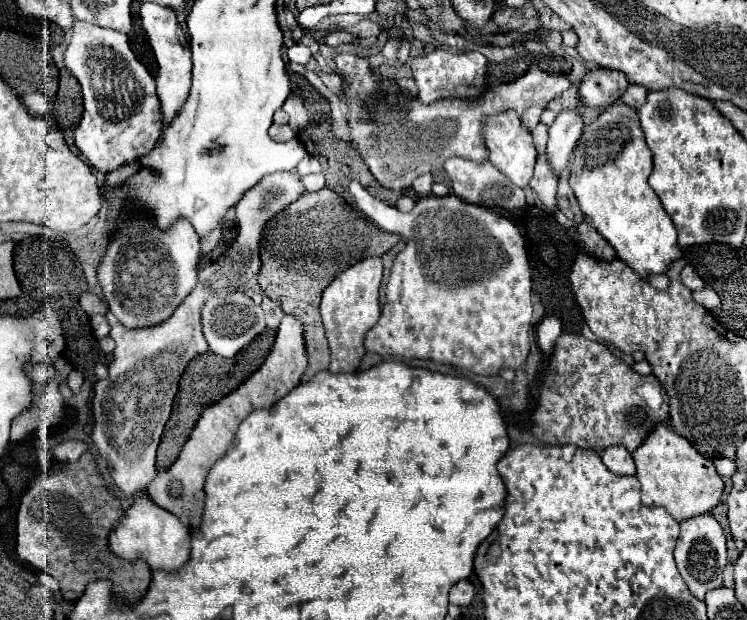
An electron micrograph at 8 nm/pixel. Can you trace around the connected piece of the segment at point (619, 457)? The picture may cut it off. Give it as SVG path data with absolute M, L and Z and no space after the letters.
M611 446L603 454L603 464L617 476L635 476L635 462L633 456L621 448L621 446Z

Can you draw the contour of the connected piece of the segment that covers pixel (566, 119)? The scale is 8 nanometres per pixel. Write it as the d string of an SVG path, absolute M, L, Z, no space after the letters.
M577 108L563 110L549 126L547 156L557 174L561 174L561 170L567 168L567 160L581 136L581 130L583 130L583 114Z

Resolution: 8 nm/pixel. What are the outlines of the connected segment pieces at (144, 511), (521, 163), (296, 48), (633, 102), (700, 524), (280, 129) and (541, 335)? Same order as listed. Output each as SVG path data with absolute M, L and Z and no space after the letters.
M141 496L111 530L109 548L125 560L137 560L137 558L145 560L151 566L151 570L179 572L189 562L189 554L191 554L189 532L191 530L183 526L171 512L163 512L163 508L155 508L155 504L147 496Z
M509 110L509 112L501 112L497 116L487 118L485 126L483 126L483 138L485 138L485 146L489 148L489 162L501 174L505 174L511 184L515 184L519 188L525 188L529 184L529 180L533 178L537 150L535 150L535 144L533 144L533 136L523 126L519 114Z
M293 44L289 50L287 50L287 56L291 62L297 62L297 64L307 64L311 60L311 52L305 44Z
M629 84L627 90L621 94L619 98L621 102L625 102L627 106L633 106L633 108L639 108L641 104L645 104L647 100L647 90L645 88L639 88L637 84Z
M713 514L697 516L693 520L681 522L681 534L675 548L675 562L687 588L697 600L703 600L709 590L721 586L723 570L727 564L727 548L725 548L725 534L719 522L713 518Z
M273 124L269 128L269 136L273 140L277 140L277 142L285 142L285 140L291 140L293 138L293 132L291 132L289 126L277 126L277 124Z
M545 316L537 326L537 342L545 354L553 352L559 334L561 334L561 320L557 316Z

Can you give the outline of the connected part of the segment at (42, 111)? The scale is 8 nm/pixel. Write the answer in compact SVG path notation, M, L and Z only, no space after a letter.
M31 92L31 94L19 94L19 96L25 102L27 110L35 116L47 116L53 111L53 102L45 94Z

